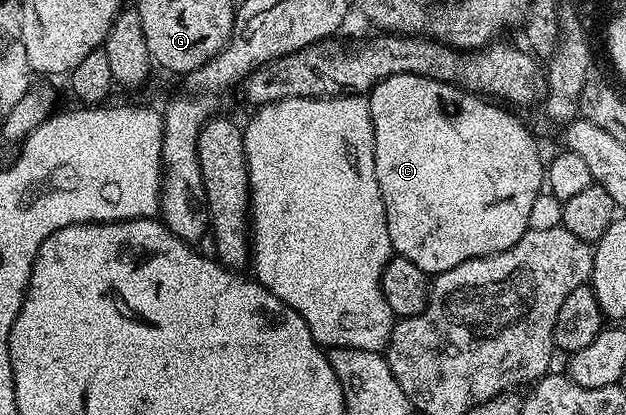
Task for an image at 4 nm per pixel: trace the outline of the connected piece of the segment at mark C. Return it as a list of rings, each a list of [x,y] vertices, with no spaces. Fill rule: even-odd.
[[[413,74],[390,76],[381,80],[369,92],[371,124],[375,138],[375,172],[387,214],[391,249],[395,255],[413,261],[413,265],[417,265],[417,269],[421,269],[429,277],[440,275],[442,271],[453,269],[470,259],[496,255],[509,249],[529,229],[529,208],[544,190],[545,159],[539,156],[539,147],[535,144],[534,137],[509,112],[502,111],[491,103],[495,104],[454,83],[442,83],[441,80]]]

